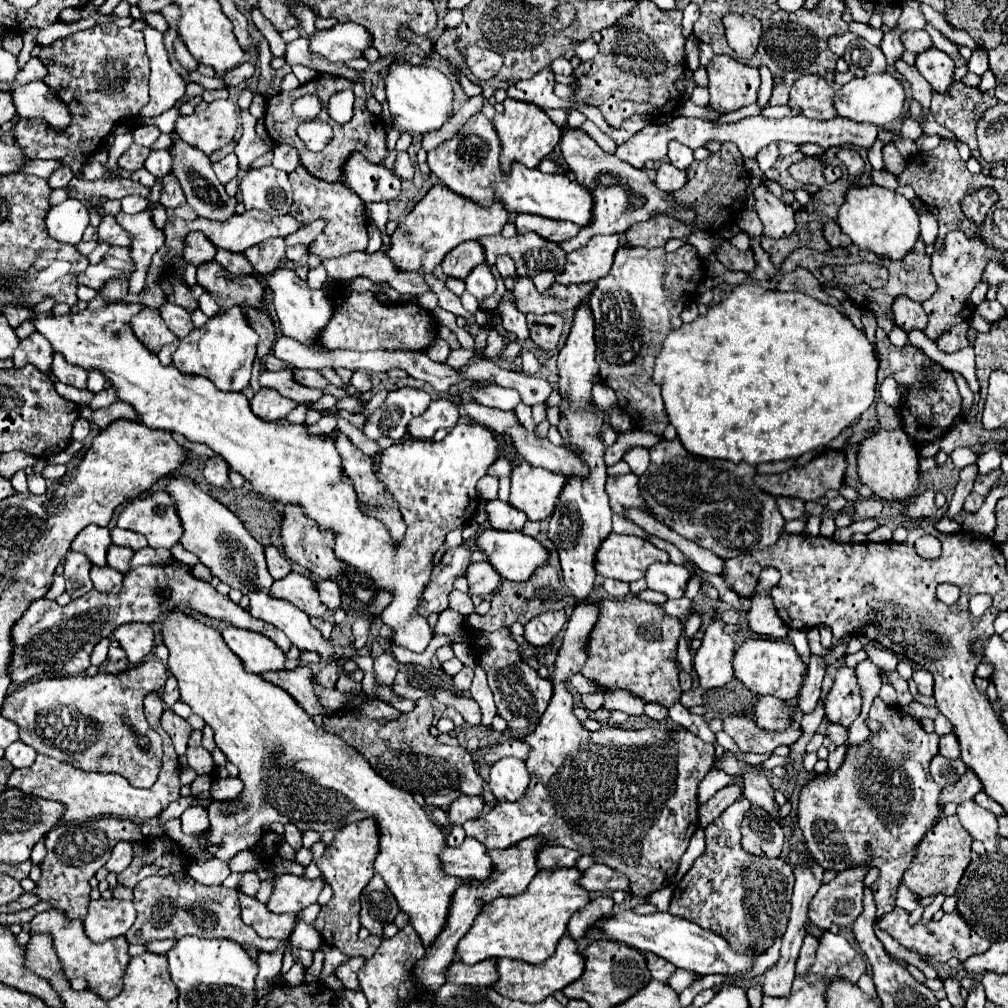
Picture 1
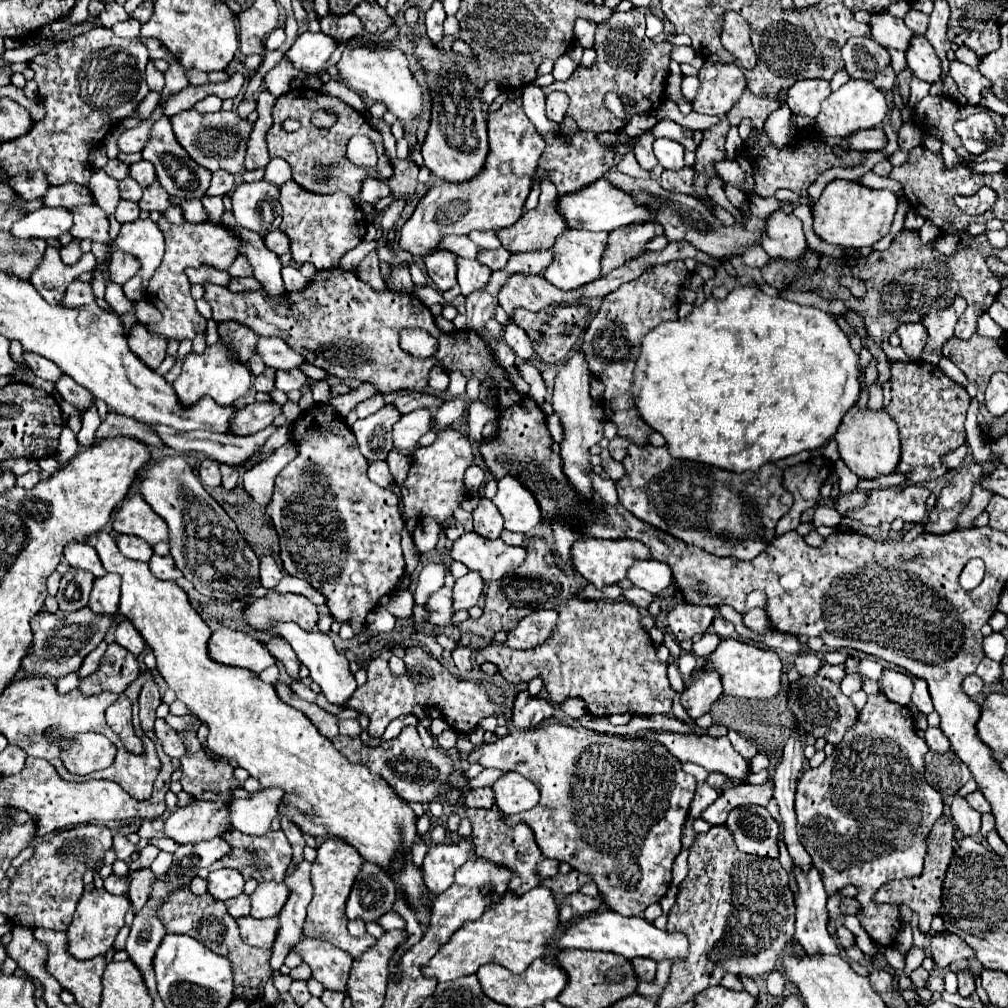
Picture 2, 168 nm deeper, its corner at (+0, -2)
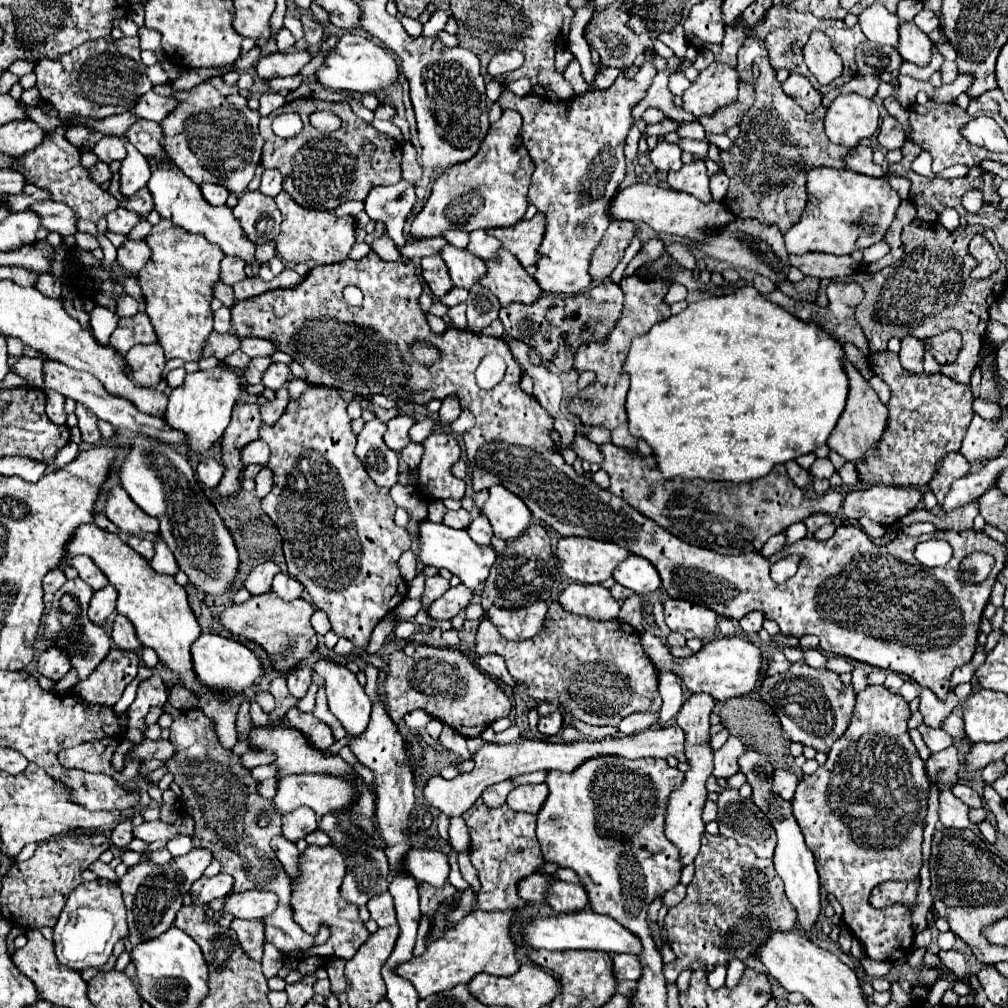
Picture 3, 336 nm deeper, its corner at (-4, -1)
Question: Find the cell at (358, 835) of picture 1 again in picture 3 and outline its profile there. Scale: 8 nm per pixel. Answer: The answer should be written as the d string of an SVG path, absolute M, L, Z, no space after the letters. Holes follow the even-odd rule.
M308 845L300 853L300 877L292 881L292 897L290 897L290 907L294 911L294 921L310 935L318 933L320 923L330 925L330 937L324 945L316 945L312 951L314 955L320 957L340 957L340 959L350 959L354 953L360 949L360 945L370 937L370 933L364 929L364 923L358 917L358 907L352 907L348 901L342 901L340 895L340 883L346 873L346 863L344 857L338 849L326 845L326 847L316 847Z

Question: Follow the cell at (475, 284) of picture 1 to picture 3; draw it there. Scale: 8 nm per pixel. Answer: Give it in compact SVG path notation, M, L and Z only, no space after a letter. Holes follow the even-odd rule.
M446 245L446 249L442 249L440 257L444 259L444 263L448 267L448 273L450 273L450 279L454 283L454 287L470 289L486 273L484 261L474 257L466 249L458 249L454 245Z

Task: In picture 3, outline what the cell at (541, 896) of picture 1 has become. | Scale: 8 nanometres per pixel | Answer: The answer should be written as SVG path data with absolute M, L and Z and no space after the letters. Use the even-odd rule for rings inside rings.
M474 911L466 915L454 929L448 929L438 941L428 943L426 951L420 957L412 957L410 961L398 965L394 969L396 975L404 977L414 985L420 999L428 995L442 993L452 989L454 985L468 983L478 973L490 975L514 975L520 967L516 961L516 945L510 937L510 919L512 911Z

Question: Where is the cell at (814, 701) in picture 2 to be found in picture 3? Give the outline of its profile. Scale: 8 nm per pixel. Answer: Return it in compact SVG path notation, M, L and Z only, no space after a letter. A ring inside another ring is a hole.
M804 661L792 663L786 673L766 677L758 687L758 693L762 701L774 711L782 731L790 737L790 741L798 741L804 747L814 747L822 753L828 753L832 743L842 737L850 725L856 697L854 689L844 685L836 673L826 669L812 669Z

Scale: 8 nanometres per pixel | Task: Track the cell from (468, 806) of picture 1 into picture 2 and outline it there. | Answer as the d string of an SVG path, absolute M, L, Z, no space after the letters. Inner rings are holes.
M491 787L478 788L478 790L468 790L464 798L466 808L492 808L494 806L494 794Z

